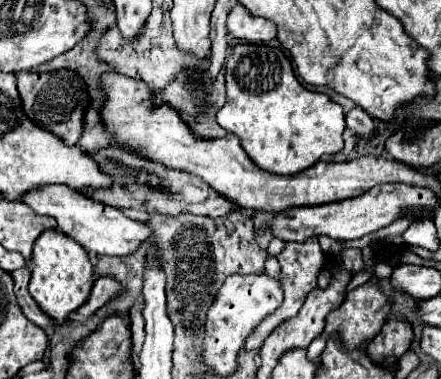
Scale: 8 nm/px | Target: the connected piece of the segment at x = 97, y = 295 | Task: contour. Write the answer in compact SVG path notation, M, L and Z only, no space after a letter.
M97 277L95 283L93 283L89 299L77 309L77 313L83 315L83 317L91 317L101 305L105 305L111 297L115 297L115 293L119 289L121 289L121 285L115 279L111 279L111 277Z

